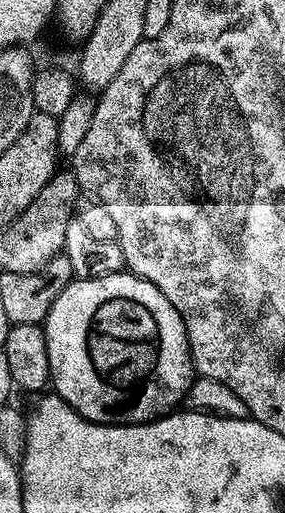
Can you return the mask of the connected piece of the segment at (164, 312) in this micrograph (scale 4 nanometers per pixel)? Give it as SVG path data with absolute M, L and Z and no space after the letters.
M132 273L104 275L94 279L74 278L73 282L67 285L67 289L63 289L63 293L59 293L59 297L55 297L55 305L51 305L51 313L46 317L43 326L47 337L47 357L49 358L49 378L52 390L60 399L67 401L67 405L71 405L71 409L75 409L83 418L90 419L92 423L114 425L148 423L170 414L178 406L176 403L180 399L182 402L189 394L189 386L193 384L195 372L181 314L175 309L175 305L171 305L171 301L167 301L167 297L163 297L163 293L159 293L159 289L151 281L141 279Z

